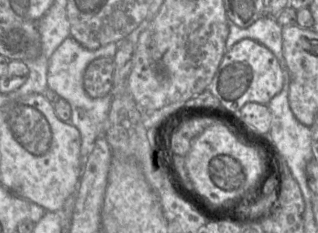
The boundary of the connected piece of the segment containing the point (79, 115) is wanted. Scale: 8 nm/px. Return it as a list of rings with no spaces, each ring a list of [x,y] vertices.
[[[67,37],[60,46],[54,51],[52,56],[49,59],[48,74],[47,74],[47,86],[51,90],[55,91],[61,98],[69,102],[71,106],[71,121],[70,123],[74,125],[80,132],[81,135],[81,149],[80,154],[82,158],[82,172],[83,172],[83,162],[91,153],[94,148],[96,140],[104,134],[106,127],[106,121],[108,117],[108,112],[110,109],[110,104],[112,100],[112,95],[107,94],[101,98],[92,98],[90,97],[84,89],[84,73],[91,61],[100,57],[109,57],[114,58],[117,50],[117,43],[111,42],[105,46],[102,46],[95,50],[89,50],[83,47],[79,42],[74,38]]]

